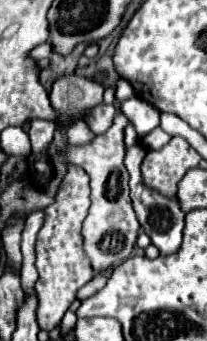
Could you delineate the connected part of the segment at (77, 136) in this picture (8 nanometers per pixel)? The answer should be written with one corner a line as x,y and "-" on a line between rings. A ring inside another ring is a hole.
80,120
74,122
74,124
70,124
70,126
66,126
64,132
66,132
70,144
80,144
80,146
84,146
84,142
92,142
94,136
96,136
96,134
94,134
84,122
80,122

